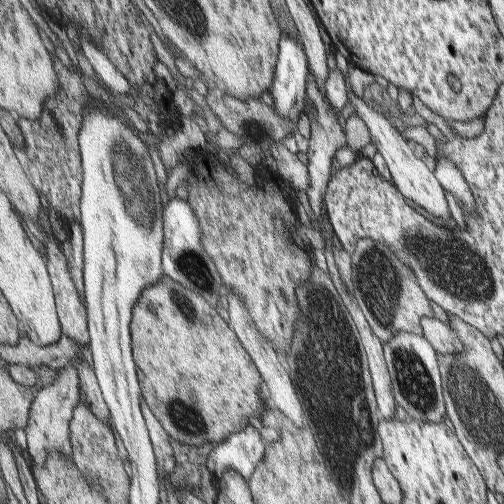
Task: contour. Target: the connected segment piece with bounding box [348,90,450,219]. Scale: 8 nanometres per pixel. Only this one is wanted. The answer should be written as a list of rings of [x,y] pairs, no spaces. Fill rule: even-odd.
[[[351,90],[348,91],[348,96],[350,97],[350,110],[356,112],[358,118],[365,124],[370,140],[375,144],[377,152],[383,157],[385,165],[389,169],[390,183],[395,186],[405,200],[410,200],[413,204],[431,214],[431,216],[447,219],[450,214],[444,191],[437,183],[431,170],[419,158],[415,158],[413,152],[407,146],[406,140],[403,140],[403,137],[399,135],[394,123],[389,122],[381,114],[378,114],[375,109],[355,96]]]

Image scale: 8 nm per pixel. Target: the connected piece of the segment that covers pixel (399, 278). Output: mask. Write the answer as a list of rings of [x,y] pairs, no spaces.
[[[372,239],[357,240],[352,264],[354,296],[373,334],[379,338],[387,338],[398,331],[422,335],[419,320],[432,317],[432,303],[425,297],[413,272],[405,268],[386,245]]]

